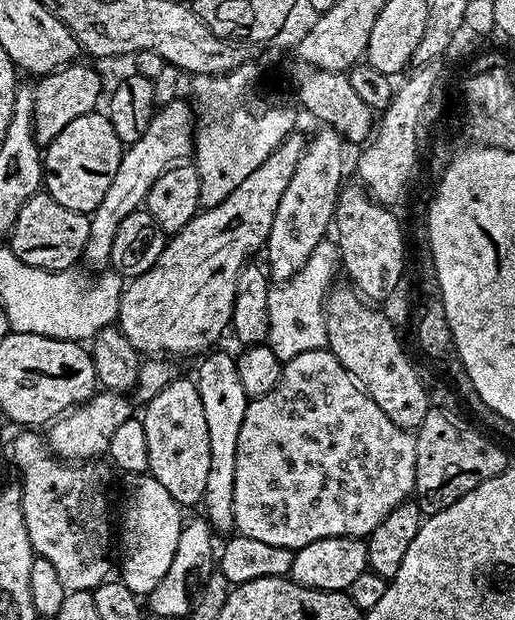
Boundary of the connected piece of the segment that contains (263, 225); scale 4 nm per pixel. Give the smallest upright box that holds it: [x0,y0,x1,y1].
[116,131,307,355]

